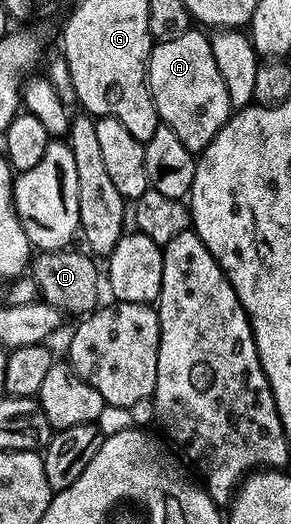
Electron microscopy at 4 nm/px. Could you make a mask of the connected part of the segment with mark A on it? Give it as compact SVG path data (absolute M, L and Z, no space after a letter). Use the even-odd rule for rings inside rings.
M189 30L178 34L178 38L153 43L152 53L148 59L148 88L152 91L154 106L161 121L167 124L170 130L174 130L178 138L182 138L182 142L193 154L204 151L204 147L211 142L214 134L218 134L218 130L222 130L222 126L233 111L230 98L227 96L226 84L214 60L209 37L196 31L200 30Z

